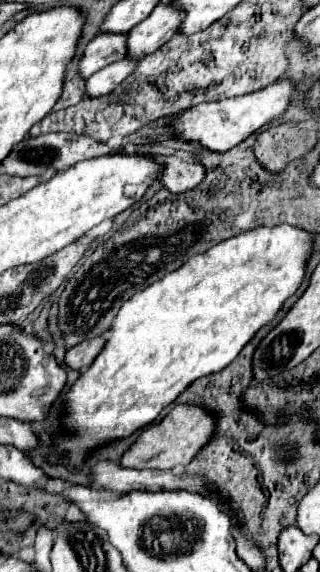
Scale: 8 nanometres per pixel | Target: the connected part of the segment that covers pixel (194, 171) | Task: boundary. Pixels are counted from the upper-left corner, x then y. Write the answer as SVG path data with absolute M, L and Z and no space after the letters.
M155 156L155 160L159 166L165 166L159 180L173 194L187 192L205 178L205 168L197 162L185 162L177 156Z

